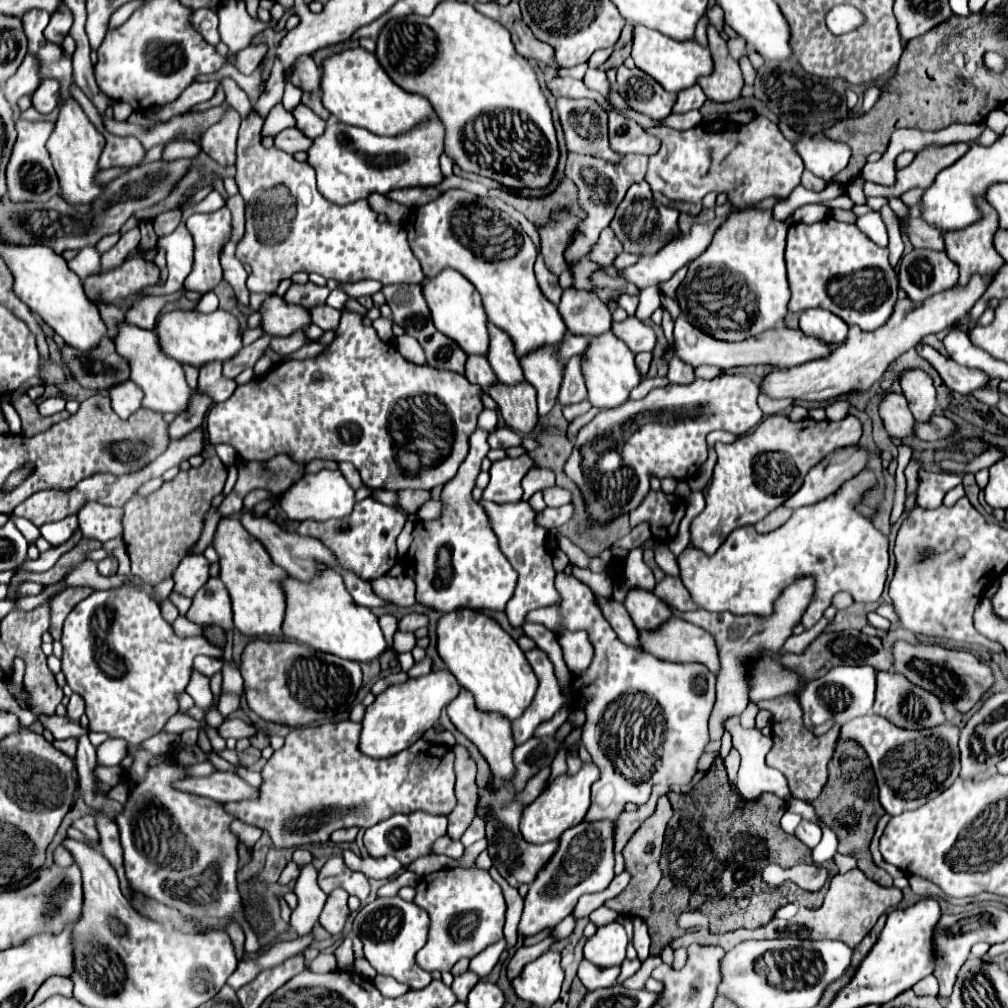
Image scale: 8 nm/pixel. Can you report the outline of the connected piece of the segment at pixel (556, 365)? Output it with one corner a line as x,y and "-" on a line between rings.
567,332
557,346
541,346
519,358
525,380
537,390
539,416
545,416
553,408
567,360
575,354
581,354
587,348
587,342
589,340
585,336

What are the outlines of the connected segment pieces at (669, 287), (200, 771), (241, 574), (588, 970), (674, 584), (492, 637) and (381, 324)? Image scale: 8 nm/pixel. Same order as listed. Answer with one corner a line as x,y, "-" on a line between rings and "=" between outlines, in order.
683,266
681,270
677,270
669,282
663,282
661,286
657,286
659,292
665,294
665,296
669,296
669,298
675,298
675,290
677,290
677,286
681,284
681,280
685,278
685,274
687,274
687,266
=
207,760
187,767
187,773
190,776
198,777
209,776
209,774
215,772
215,770
216,768
=
221,518
213,536
213,548
219,554
219,578
225,584
231,604
235,628
247,636
281,636
281,624
285,614
285,594
281,580
287,576
285,570
273,564
263,544
247,534
237,518
=
583,960
579,964
579,972
577,972
579,980
583,982
583,986
587,990
597,990
597,988
607,988
613,986
617,976
619,976
619,966
615,968
599,968
587,960
=
665,574
665,578
655,586
653,594
657,594
661,600
673,604
677,610
695,610
697,608
689,598
687,588
681,586
681,580
675,576
669,576
669,574
=
469,608
447,612
437,622
437,652
457,682
471,690
481,710
501,712
509,720
519,718
531,704
537,678
517,642
497,624
495,618
=
377,318
375,322
373,322
373,326
375,326
375,330
377,330
377,334
379,334
379,338
381,340
393,340
393,332
391,332
391,326
393,326
393,322
391,322
391,318

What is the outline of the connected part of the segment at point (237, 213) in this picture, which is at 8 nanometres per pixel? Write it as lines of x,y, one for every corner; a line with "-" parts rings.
237,194
227,200
227,208
231,210
231,216
233,216
231,226
235,226
235,232
231,232
231,242
239,242
243,238
243,230
245,230
245,202

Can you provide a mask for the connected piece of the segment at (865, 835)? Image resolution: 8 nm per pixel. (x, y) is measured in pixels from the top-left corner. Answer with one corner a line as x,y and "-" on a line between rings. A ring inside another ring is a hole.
853,740
839,742
833,752
833,758
829,760
827,770
829,770
829,778
827,778
827,784
825,784
821,796
811,800
809,804
815,808
817,818
835,832
835,836
839,840
837,852
853,856
857,860
857,866
877,884
891,886
893,884
891,876
887,872
883,872
881,868
877,868
871,860
871,854
869,854
869,842
873,838
877,820
885,814
885,810
877,800
879,790
877,790
873,768
871,768
867,754

